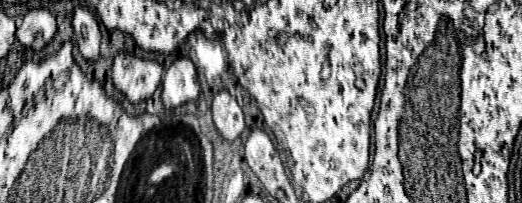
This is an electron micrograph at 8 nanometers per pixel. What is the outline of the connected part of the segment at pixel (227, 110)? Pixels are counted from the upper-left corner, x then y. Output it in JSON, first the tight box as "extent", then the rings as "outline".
{"extent":[212,90,246,140],"outline":[[[220,90],[214,100],[212,100],[212,116],[218,132],[226,140],[236,140],[242,130],[246,128],[244,124],[244,114],[242,108],[238,106],[236,98],[228,94],[228,90]]]}

